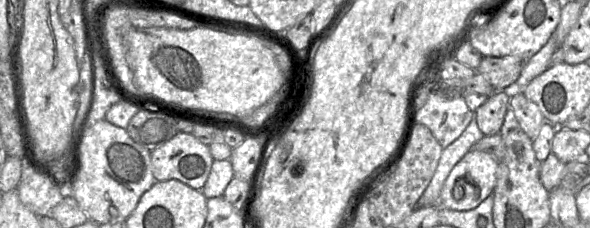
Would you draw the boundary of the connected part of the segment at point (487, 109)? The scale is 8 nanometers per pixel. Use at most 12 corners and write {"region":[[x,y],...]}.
{"region":[[497,90],[475,111],[485,136],[499,134],[511,92]]}

